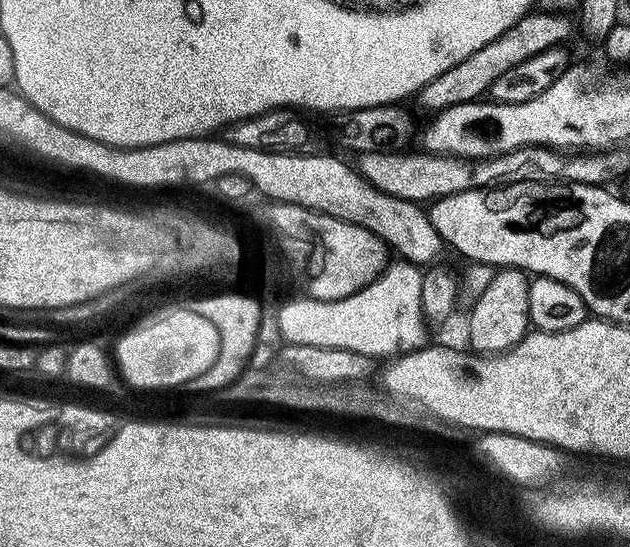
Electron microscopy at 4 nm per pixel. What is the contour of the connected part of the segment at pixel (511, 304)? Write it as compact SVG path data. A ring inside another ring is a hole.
M505 267L497 270L496 275L484 287L484 292L476 299L472 312L467 312L470 323L470 348L476 353L499 353L510 350L518 341L522 341L530 331L528 310L529 276L519 267Z

